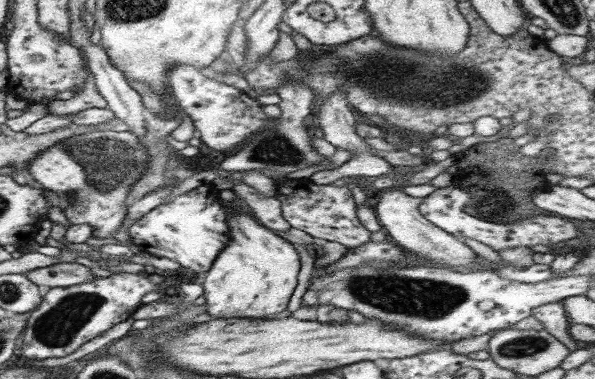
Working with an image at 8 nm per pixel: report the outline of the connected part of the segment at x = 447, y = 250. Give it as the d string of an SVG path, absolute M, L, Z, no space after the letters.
M393 188L386 189L378 197L374 212L382 231L390 236L390 240L404 252L410 252L412 255L425 258L430 262L447 264L452 270L460 270L461 273L490 269L490 266L480 260L466 244L462 244L456 237L450 236L425 220L418 211L421 200L422 198L408 196L401 189Z

